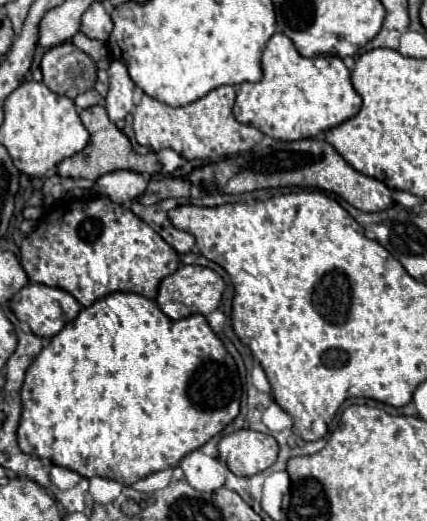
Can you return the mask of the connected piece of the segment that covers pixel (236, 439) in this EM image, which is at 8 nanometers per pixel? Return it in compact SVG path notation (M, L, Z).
M240 429L222 436L218 444L218 458L226 463L234 475L250 477L268 469L278 455L278 443L272 435Z

